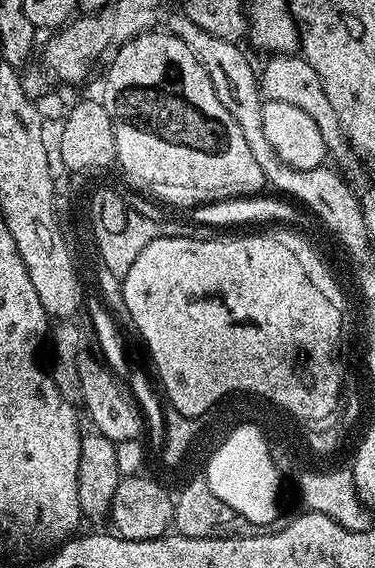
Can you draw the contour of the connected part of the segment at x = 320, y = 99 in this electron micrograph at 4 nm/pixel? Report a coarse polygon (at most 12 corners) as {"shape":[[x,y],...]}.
{"shape":[[300,55],[261,70],[269,102],[293,104],[317,124],[330,157],[353,147],[321,76]]}

